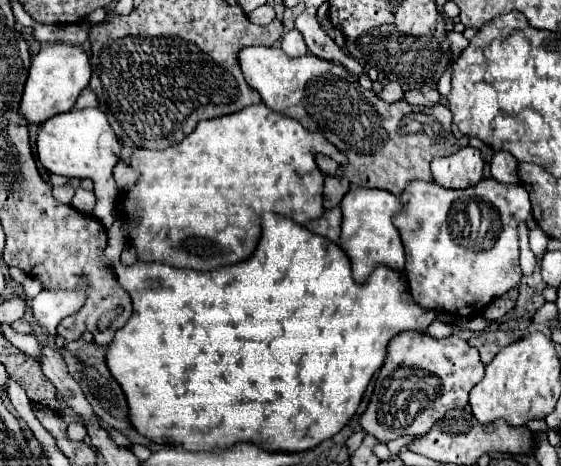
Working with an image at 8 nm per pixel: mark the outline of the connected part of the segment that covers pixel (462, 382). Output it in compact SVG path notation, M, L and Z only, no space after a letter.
M424 332L396 334L388 344L386 362L378 372L370 404L360 416L360 426L384 444L406 434L422 436L448 410L464 408L470 390L482 376L484 364L478 350L458 336L436 340Z

